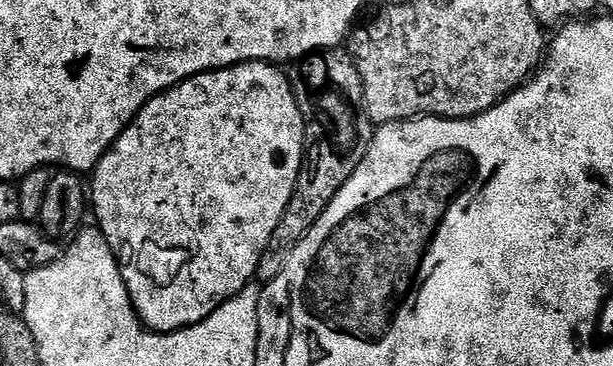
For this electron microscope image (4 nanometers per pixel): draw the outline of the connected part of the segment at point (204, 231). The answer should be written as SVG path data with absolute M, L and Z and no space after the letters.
M251 60L251 61L249 61L249 63L247 63L247 64L235 64L235 65L233 65L233 66L232 66L232 68L217 68L217 69L215 69L215 71L214 71L214 72L202 72L202 73L201 73L201 74L197 74L197 75L196 75L196 76L191 76L191 77L189 77L189 78L188 78L188 80L182 80L182 81L181 81L181 82L180 82L180 83L179 83L179 84L177 84L177 85L175 85L175 87L174 87L174 88L169 88L169 89L167 89L167 91L165 91L165 92L162 92L162 93L161 93L161 94L160 94L160 95L159 95L159 96L155 96L155 97L153 97L153 98L152 98L152 99L151 99L151 100L150 100L150 102L149 102L149 103L148 103L148 104L146 104L146 106L145 106L145 107L144 107L144 108L143 108L143 109L141 109L141 111L140 111L140 112L138 112L138 113L137 113L137 115L135 115L135 119L134 119L134 120L132 120L132 121L131 121L131 125L130 125L130 126L128 126L128 128L126 128L126 130L125 130L125 131L124 131L124 132L123 132L123 133L121 133L121 135L119 135L119 136L118 136L118 137L117 137L117 138L116 138L116 140L115 140L115 143L114 143L114 144L112 144L112 146L111 146L111 148L110 148L110 149L109 149L109 151L108 151L108 152L107 152L107 153L106 153L106 154L105 154L105 155L103 155L103 156L102 156L102 158L100 158L100 160L99 160L99 164L98 164L98 166L96 166L96 168L95 168L95 170L94 170L94 172L92 172L92 173L90 173L90 176L89 176L89 204L90 204L90 207L91 207L91 208L92 208L92 209L93 209L93 216L94 216L94 212L95 212L95 220L96 220L96 221L95 221L95 220L94 220L94 223L95 223L95 224L96 224L96 225L97 225L97 227L98 227L98 229L99 229L99 231L100 231L100 232L102 232L102 233L103 233L103 237L104 237L104 238L105 238L105 239L106 239L106 240L107 240L107 241L108 241L108 242L109 242L109 246L110 246L110 247L111 247L111 253L112 253L112 254L114 254L114 256L115 256L115 261L117 261L117 262L118 262L118 264L119 264L119 273L121 273L121 274L122 274L122 275L123 275L123 281L124 281L124 282L125 282L125 283L127 283L127 292L128 292L128 294L130 294L130 295L131 295L131 302L132 302L132 304L134 304L134 306L135 306L135 310L136 310L136 312L138 312L138 313L139 313L139 319L140 319L140 320L142 320L142 321L143 321L143 323L144 323L144 325L146 325L146 327L147 327L147 328L148 328L148 329L150 329L150 331L153 331L153 332L178 332L178 331L179 331L179 329L180 329L180 328L193 328L193 327L195 327L195 325L197 325L197 324L199 324L199 323L201 323L201 321L203 321L203 320L204 320L204 319L205 319L205 318L209 318L209 317L210 317L210 316L212 316L212 314L214 314L214 312L215 312L215 311L216 311L216 310L217 310L217 309L219 309L219 308L220 308L220 307L221 307L221 306L222 306L222 305L223 305L223 304L224 304L224 303L225 303L225 302L229 302L229 301L230 301L230 300L232 300L232 299L233 299L233 297L234 297L234 296L235 296L235 295L237 295L237 294L238 294L238 292L239 292L239 291L240 291L240 290L241 290L241 289L242 289L242 288L244 288L244 287L245 287L245 285L246 285L246 284L250 284L250 283L252 283L252 281L254 281L254 280L255 280L255 279L256 279L256 275L255 275L255 271L256 271L256 270L257 270L257 266L258 266L258 265L259 265L259 263L260 263L260 262L261 262L261 254L265 254L265 246L269 246L269 238L273 238L273 230L277 230L277 222L281 222L281 214L285 214L285 206L289 206L289 198L293 198L293 190L294 190L294 189L295 189L295 187L296 187L296 186L297 186L297 178L298 178L298 177L299 177L299 172L300 172L300 170L302 170L302 169L303 169L303 158L304 158L304 155L305 155L305 137L306 137L306 135L307 135L307 128L306 128L306 126L304 126L304 124L303 124L303 115L302 115L302 114L301 114L301 110L300 110L300 109L299 109L299 103L298 103L298 102L297 102L297 98L296 98L296 97L295 97L295 89L294 89L294 87L293 87L293 84L292 84L292 81L290 81L290 82L289 82L289 81L287 81L287 76L286 76L286 74L285 74L285 73L283 73L283 71L284 71L284 69L283 69L283 68L282 68L282 67L279 67L279 66L276 66L276 65L274 65L274 64L268 64L268 63L266 63L266 62L264 62L264 61L262 61L262 60Z

